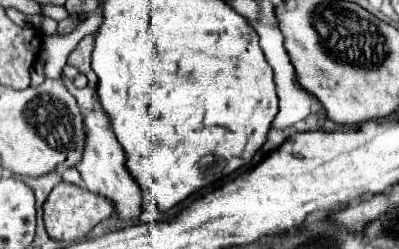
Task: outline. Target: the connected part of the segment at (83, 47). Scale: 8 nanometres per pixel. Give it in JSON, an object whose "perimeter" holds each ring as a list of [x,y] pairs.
{"perimeter":[[[93,35],[83,37],[83,41],[79,41],[79,45],[75,47],[75,51],[71,53],[71,65],[83,69],[83,73],[89,79],[89,85],[97,85],[97,75],[91,69],[91,51],[93,51]]]}

